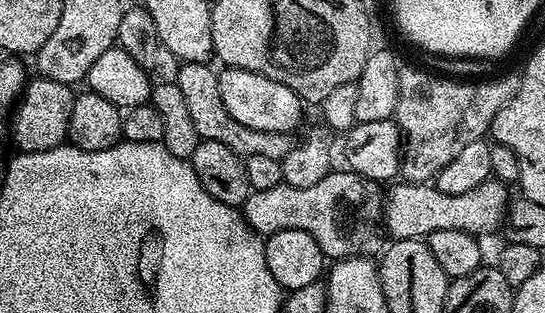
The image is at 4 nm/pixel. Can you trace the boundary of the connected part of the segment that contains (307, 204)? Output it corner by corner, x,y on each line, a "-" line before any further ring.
336,168
326,176
322,176
318,184
310,184
310,188
294,188
281,184
278,188
253,190
243,204
242,213
255,234
267,236
283,230
305,230
307,234
314,236
325,259
363,258
375,255
375,250
381,249
380,234
382,235
384,230
385,195
382,190
380,194
380,190
381,187
369,178
354,174
347,168
341,170

